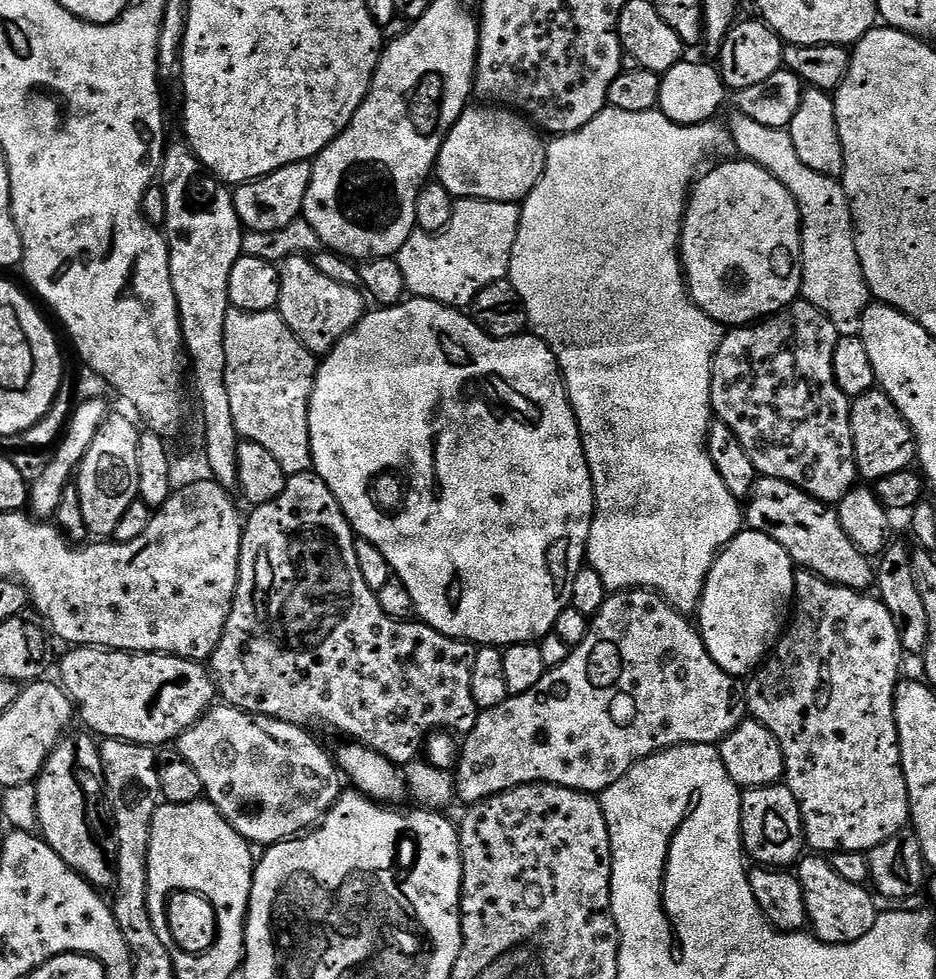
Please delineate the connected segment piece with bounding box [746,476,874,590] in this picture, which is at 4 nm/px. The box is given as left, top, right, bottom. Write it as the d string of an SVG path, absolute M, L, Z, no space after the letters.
M769 476L757 479L752 495L746 501L746 524L751 531L774 538L774 542L778 542L778 546L790 554L793 565L815 572L823 580L857 590L873 587L873 561L860 552L850 538L846 538L846 530L842 530L837 509L823 500L816 500L785 480Z

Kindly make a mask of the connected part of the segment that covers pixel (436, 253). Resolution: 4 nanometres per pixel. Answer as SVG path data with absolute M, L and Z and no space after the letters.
M457 199L454 214L450 218L450 226L446 226L446 230L441 232L412 231L410 238L406 238L406 242L394 257L398 266L402 266L402 278L406 278L408 292L421 300L436 300L440 304L448 305L449 308L464 310L471 305L472 299L479 292L486 290L486 286L508 279L514 238L518 238L520 209L519 203Z

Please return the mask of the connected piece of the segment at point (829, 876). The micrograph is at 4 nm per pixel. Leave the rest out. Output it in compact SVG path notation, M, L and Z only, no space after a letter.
M820 854L805 855L795 865L794 875L802 886L811 935L817 940L824 944L849 944L858 942L862 934L870 934L878 915L877 897L865 885L846 882Z

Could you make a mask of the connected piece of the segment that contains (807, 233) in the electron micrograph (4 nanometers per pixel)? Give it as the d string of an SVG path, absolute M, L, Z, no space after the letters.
M738 111L731 115L726 127L734 138L737 153L774 174L774 178L790 190L800 211L800 296L834 322L837 337L859 336L860 316L869 306L870 293L856 253L856 229L852 227L852 211L843 183L837 177L810 170L810 166L798 158L794 138L790 138L787 130L762 126L762 122L754 122L754 118Z

